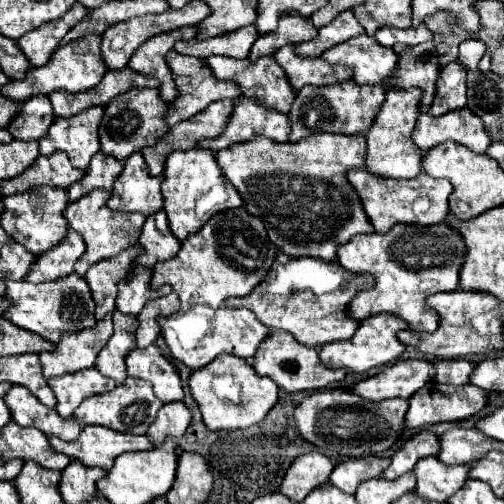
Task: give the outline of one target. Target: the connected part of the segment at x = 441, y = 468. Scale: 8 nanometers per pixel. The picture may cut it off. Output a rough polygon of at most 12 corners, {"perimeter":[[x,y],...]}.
{"perimeter":[[416,462],[414,494],[444,502],[468,480],[468,464]]}

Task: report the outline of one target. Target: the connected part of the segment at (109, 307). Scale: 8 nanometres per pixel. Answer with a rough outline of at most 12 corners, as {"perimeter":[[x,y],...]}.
{"perimeter":[[136,244],[88,268],[96,320],[114,312],[116,284],[130,272]]}

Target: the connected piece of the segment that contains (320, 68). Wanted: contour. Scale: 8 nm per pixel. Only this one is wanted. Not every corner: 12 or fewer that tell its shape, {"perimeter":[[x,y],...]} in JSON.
{"perimeter":[[294,46],[272,56],[294,92],[344,82],[352,70],[322,58],[298,58]]}

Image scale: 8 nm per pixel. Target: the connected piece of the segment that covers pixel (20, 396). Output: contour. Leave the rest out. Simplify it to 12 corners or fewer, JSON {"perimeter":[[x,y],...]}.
{"perimeter":[[12,386],[4,402],[12,420],[46,436],[76,440],[72,416],[40,404],[24,386]]}

